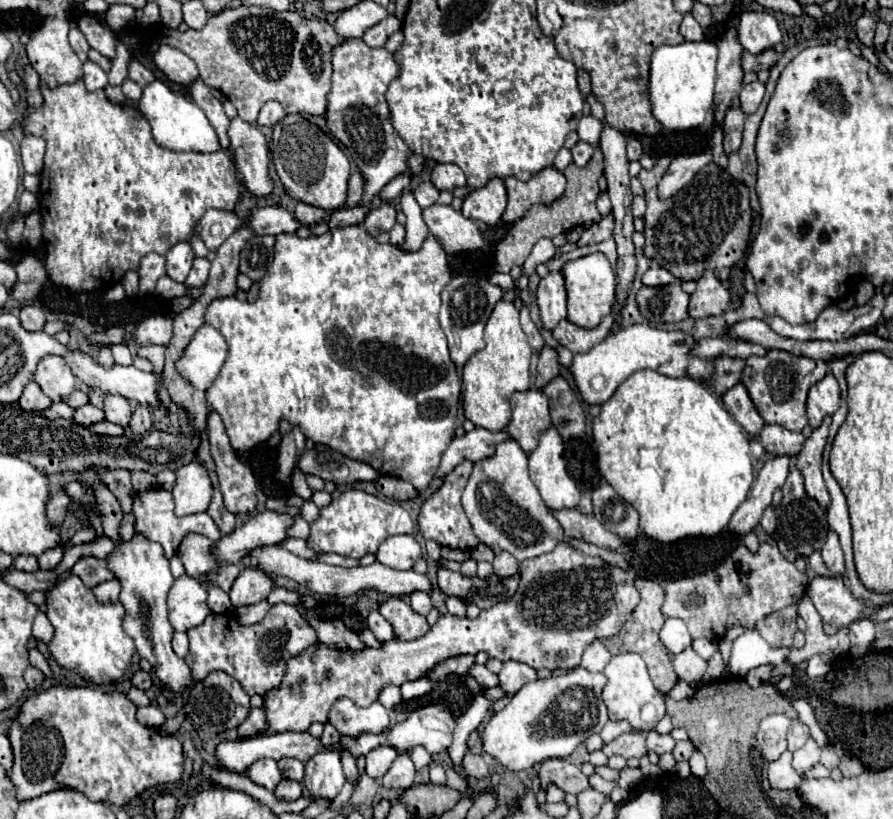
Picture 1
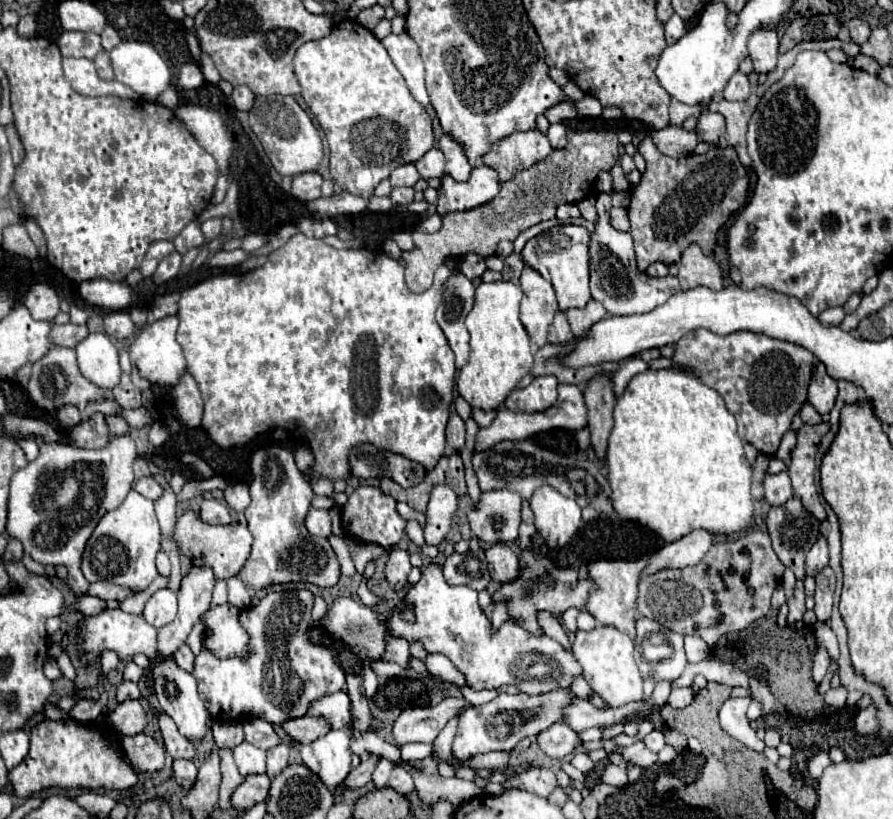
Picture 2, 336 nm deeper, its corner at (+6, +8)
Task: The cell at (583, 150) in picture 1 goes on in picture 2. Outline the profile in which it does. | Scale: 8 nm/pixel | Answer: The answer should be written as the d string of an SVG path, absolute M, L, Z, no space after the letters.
M552 124L548 130L548 140L554 150L562 150L568 144L568 130L564 124Z

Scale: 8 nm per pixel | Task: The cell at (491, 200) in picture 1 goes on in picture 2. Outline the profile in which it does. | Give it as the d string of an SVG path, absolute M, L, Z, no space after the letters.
M488 166L472 168L472 174L466 182L456 182L452 176L446 174L442 176L442 186L438 190L436 210L442 216L458 210L460 212L472 210L494 200L498 192L500 192L498 174Z

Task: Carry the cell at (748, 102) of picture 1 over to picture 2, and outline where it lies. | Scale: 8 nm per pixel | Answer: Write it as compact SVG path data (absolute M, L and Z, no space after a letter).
M736 72L728 80L722 94L724 94L726 100L746 100L750 96L750 92L752 92L752 88L750 88L750 82L748 82L748 76L742 74L742 72Z

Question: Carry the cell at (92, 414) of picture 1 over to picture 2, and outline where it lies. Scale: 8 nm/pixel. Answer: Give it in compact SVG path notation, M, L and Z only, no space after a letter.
M106 416L106 424L112 436L120 436L120 434L128 434L128 424L124 418L120 416Z

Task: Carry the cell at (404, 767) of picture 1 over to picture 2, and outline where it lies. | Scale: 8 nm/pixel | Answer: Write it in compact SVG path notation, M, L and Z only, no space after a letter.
M394 766L392 774L390 774L390 788L394 788L394 790L398 790L398 792L408 796L414 790L412 776L402 766Z

